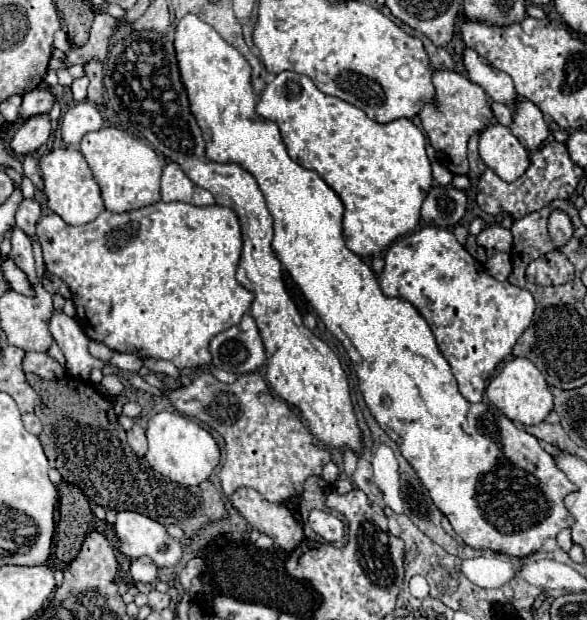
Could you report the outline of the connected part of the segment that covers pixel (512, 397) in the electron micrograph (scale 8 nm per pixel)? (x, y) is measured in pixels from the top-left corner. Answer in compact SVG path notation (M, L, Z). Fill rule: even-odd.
M513 358L509 360L501 372L491 380L487 386L487 398L491 404L495 404L509 420L521 422L521 424L539 424L547 418L547 414L553 410L553 394L543 378L543 374L537 370L537 366L527 358Z

